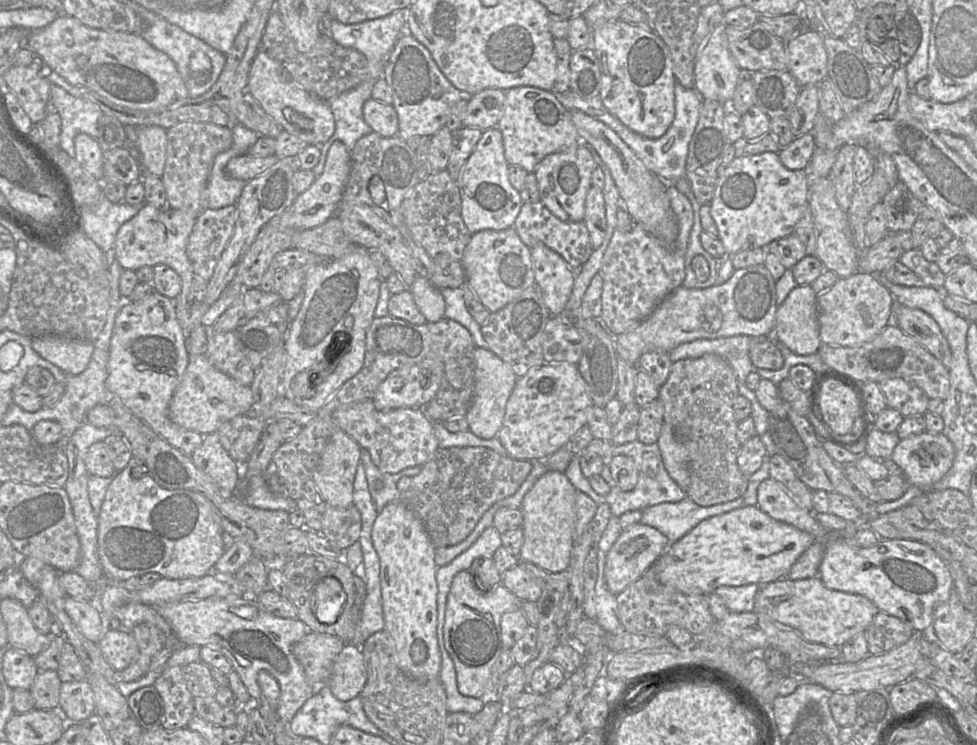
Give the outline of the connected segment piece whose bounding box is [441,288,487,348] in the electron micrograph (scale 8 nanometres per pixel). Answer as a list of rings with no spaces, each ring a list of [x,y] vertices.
[[[443,288],[441,293],[445,300],[444,318],[454,320],[463,325],[471,334],[476,347],[487,348],[481,333],[481,325],[467,311],[463,288]]]

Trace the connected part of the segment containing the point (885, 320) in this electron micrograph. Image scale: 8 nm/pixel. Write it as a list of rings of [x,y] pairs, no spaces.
[[[857,271],[848,278],[839,279],[830,289],[817,296],[820,340],[823,345],[861,346],[875,338],[882,330],[894,322],[895,307],[897,305],[889,290],[870,274]]]

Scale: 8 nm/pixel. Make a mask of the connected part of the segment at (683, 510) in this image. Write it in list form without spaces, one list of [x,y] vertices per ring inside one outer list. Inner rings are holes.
[[[686,497],[679,502],[665,502],[644,508],[641,510],[640,522],[656,528],[673,543],[701,521],[743,506],[745,505],[741,497],[711,506],[698,505]]]

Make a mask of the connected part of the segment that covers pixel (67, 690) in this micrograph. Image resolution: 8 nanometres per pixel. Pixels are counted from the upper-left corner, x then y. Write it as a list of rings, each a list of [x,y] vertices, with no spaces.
[[[87,680],[62,683],[59,706],[69,720],[83,721],[95,714],[94,693]]]

